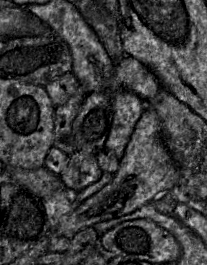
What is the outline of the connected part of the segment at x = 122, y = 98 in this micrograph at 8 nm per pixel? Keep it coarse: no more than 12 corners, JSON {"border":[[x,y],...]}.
{"border":[[133,92],[113,94],[105,141],[120,160],[146,105]]}

